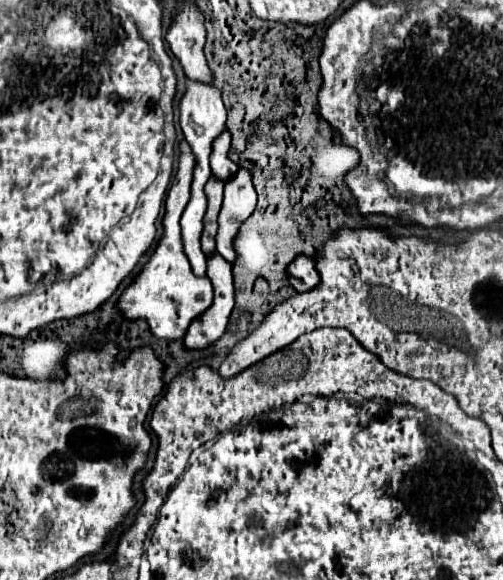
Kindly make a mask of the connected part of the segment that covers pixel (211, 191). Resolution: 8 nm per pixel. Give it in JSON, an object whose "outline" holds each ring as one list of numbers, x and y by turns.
{"outline":[[209,178,207,186,205,186,205,194,207,194,207,212,205,212,205,224,215,228,217,222,217,214,221,208,221,200,223,200,223,186,225,182,219,182,217,178]]}

